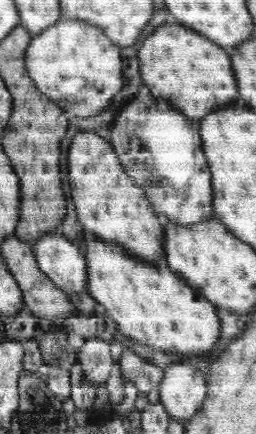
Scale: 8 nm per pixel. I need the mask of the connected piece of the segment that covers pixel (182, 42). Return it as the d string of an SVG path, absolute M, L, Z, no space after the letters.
M166 24L154 30L146 38L146 44L140 46L138 58L142 82L150 88L152 96L168 100L187 118L204 118L238 100L238 81L226 49L178 24Z

